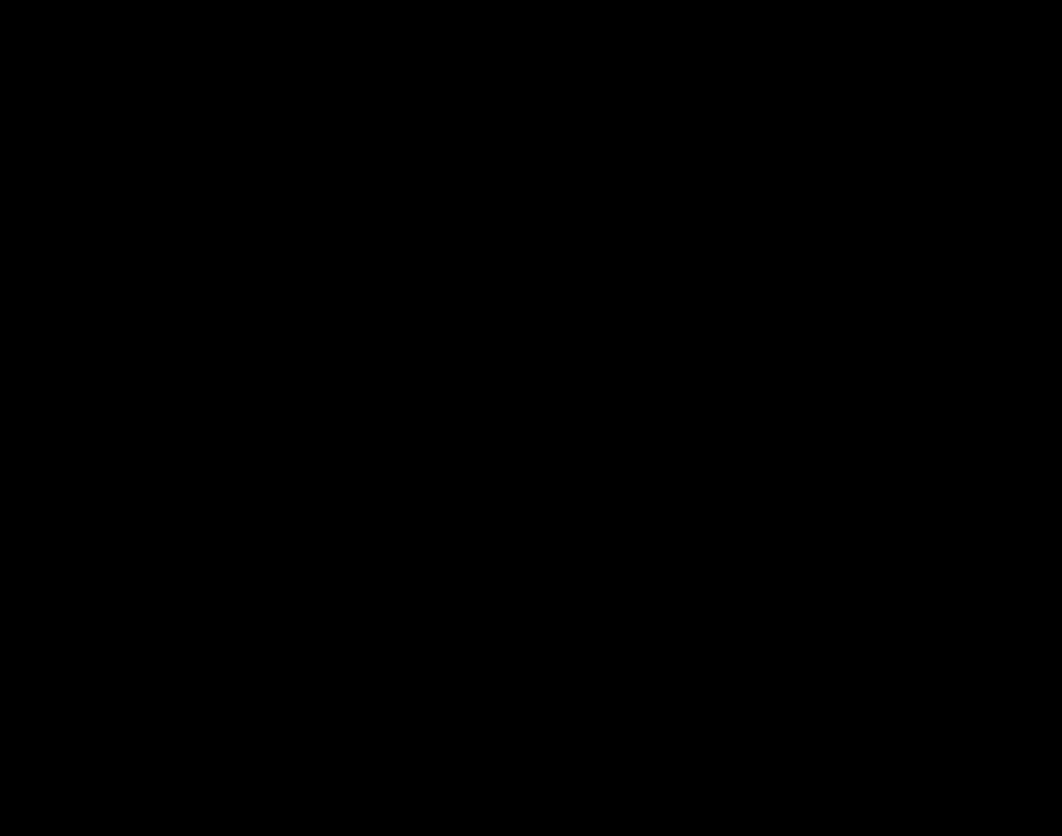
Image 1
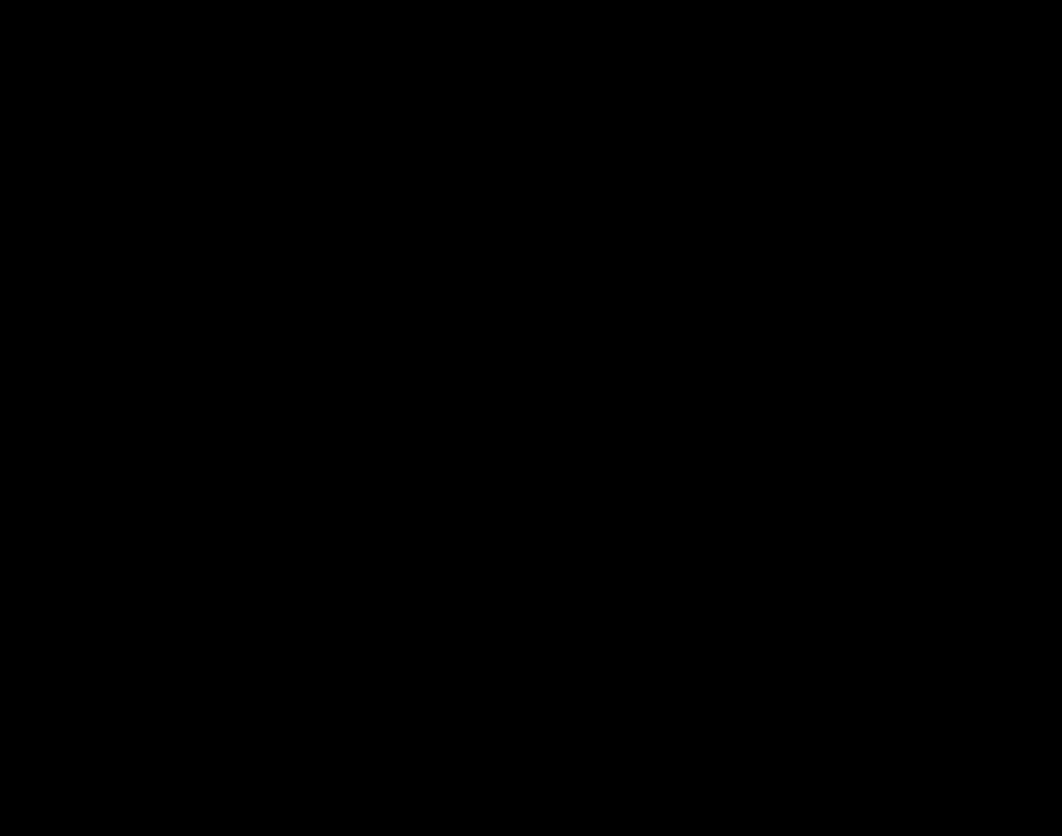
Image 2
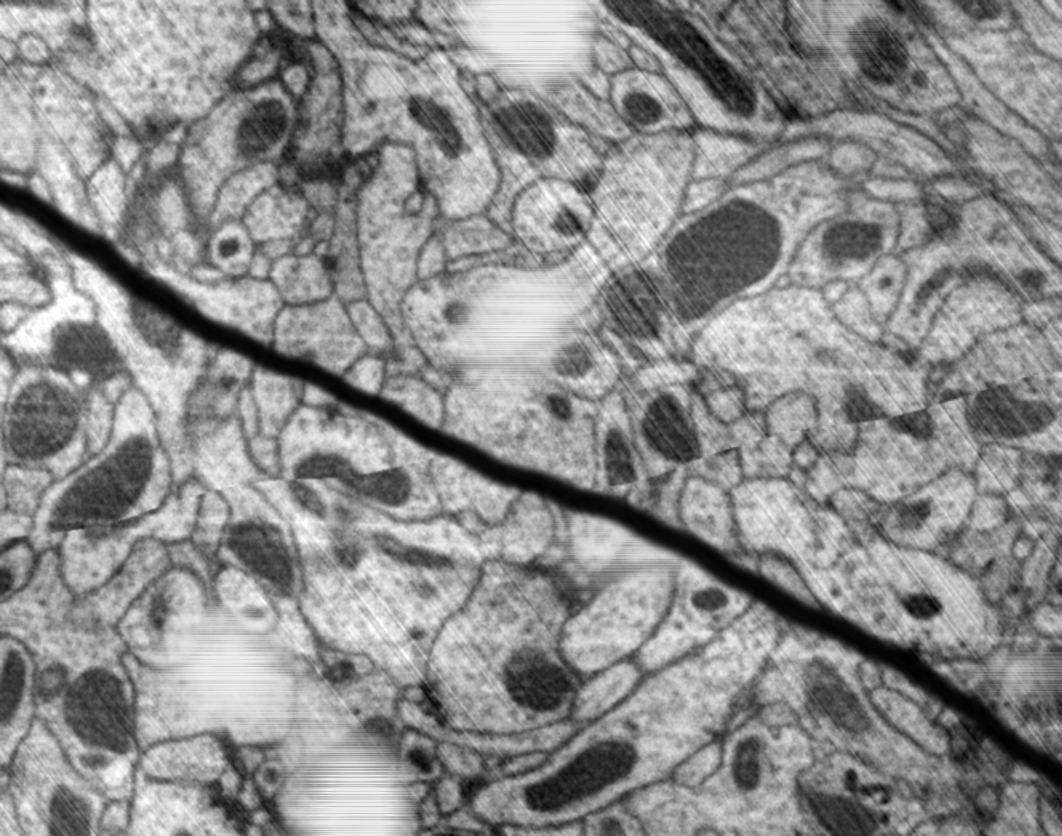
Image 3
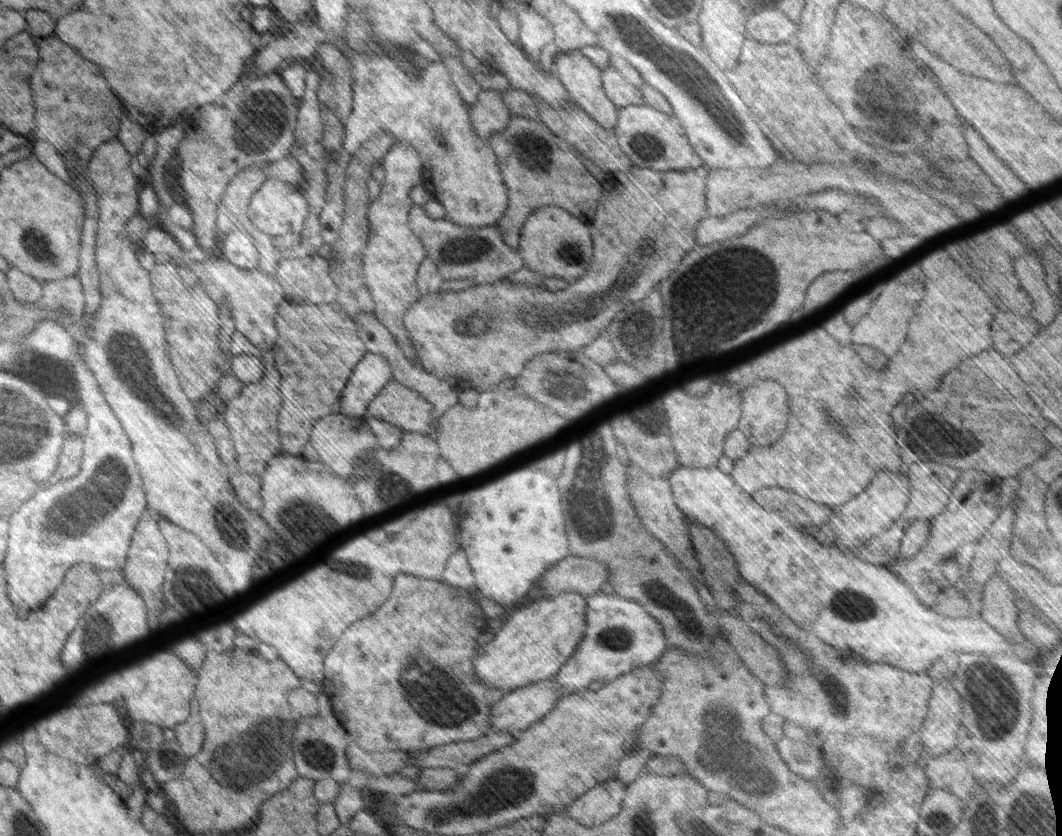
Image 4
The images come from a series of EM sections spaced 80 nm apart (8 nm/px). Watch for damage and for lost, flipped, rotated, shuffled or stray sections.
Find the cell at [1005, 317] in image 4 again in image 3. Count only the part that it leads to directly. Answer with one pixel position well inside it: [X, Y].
[1037, 313]

